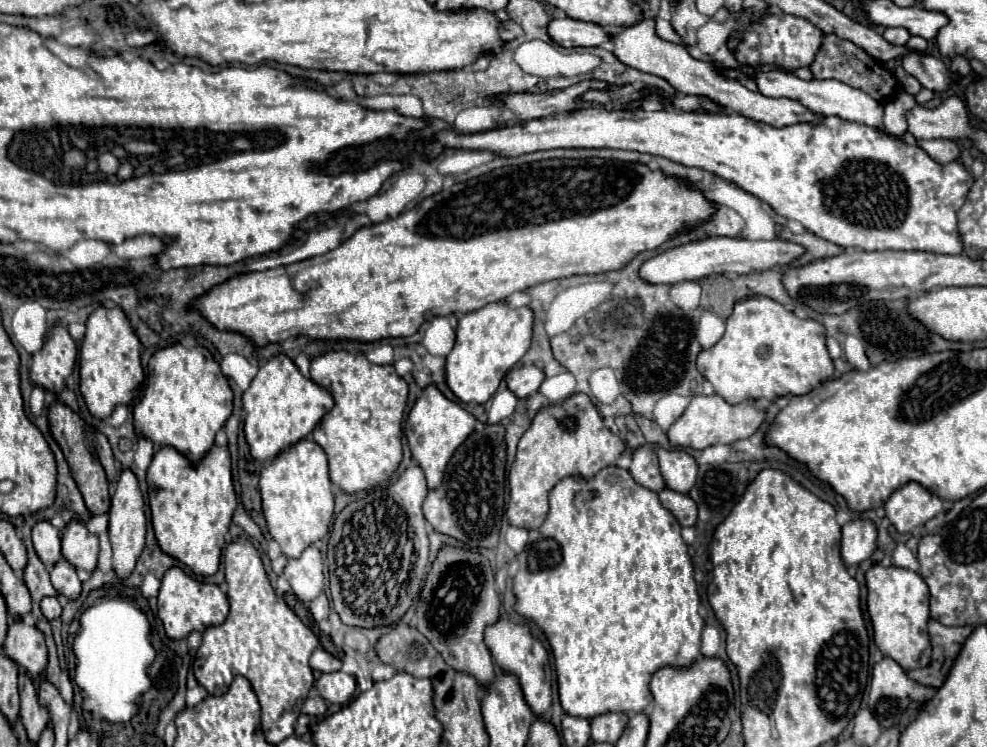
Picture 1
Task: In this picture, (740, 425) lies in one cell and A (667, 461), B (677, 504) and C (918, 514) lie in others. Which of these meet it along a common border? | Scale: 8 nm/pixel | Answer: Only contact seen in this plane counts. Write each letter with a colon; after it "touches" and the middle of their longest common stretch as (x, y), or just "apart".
A: touches (681, 448)
B: apart
C: apart

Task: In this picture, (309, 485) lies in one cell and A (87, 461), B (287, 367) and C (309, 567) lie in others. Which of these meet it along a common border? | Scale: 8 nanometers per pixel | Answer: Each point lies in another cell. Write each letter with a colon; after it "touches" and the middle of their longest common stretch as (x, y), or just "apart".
A: apart
B: touches (285, 449)
C: touches (303, 551)

